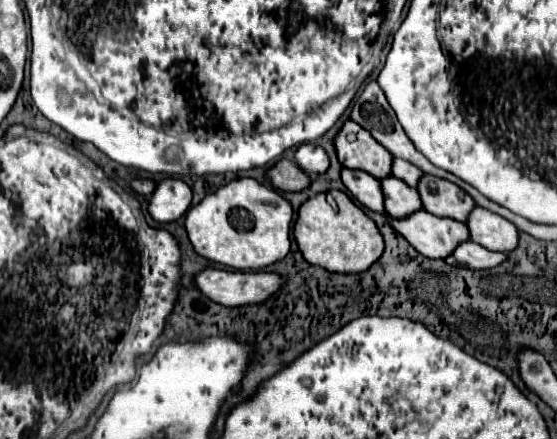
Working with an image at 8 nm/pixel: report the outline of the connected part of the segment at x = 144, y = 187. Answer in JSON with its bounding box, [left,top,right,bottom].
[131,180,155,196]

